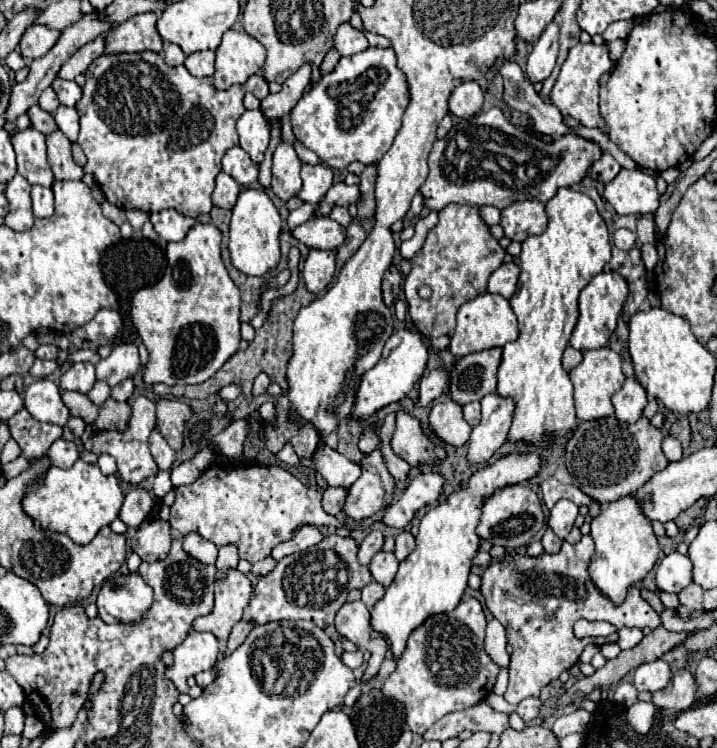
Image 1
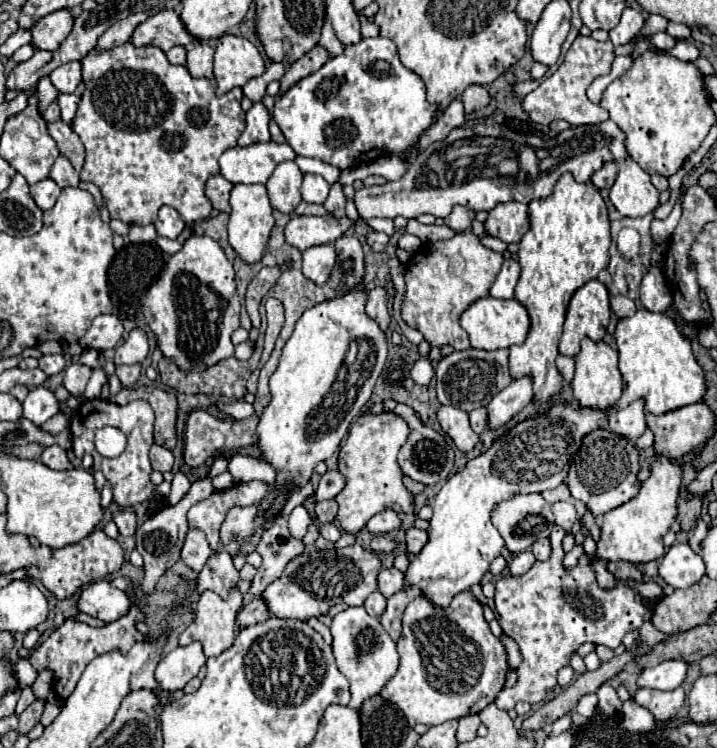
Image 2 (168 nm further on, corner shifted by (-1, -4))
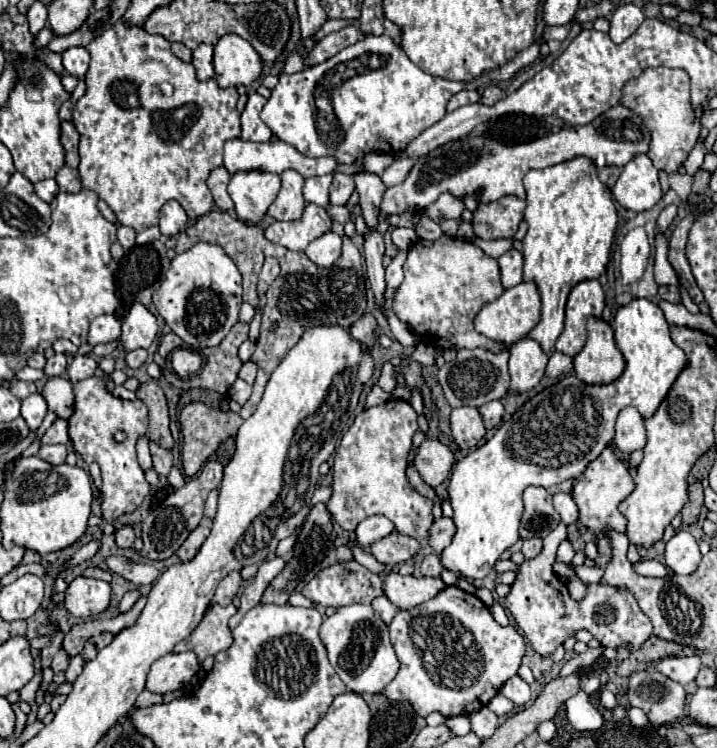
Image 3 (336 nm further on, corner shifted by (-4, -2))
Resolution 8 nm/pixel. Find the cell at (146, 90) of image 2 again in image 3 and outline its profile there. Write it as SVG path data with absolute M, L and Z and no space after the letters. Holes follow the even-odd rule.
M117 20L111 28L87 44L87 50L91 52L89 70L85 74L87 90L77 100L73 110L73 126L81 136L81 162L77 170L83 188L93 190L101 200L107 202L123 226L131 226L137 232L157 224L159 210L167 200L177 200L189 218L207 214L211 210L213 196L209 194L205 180L211 168L223 164L223 144L241 134L241 120L235 108L239 98L237 90L233 86L219 88L213 78L199 82L193 64L181 62L169 46L169 40L163 36L147 34L141 26L131 26L123 20ZM163 82L173 84L173 96L167 98L161 94L159 86ZM197 146L203 146L205 156L189 162L189 152Z

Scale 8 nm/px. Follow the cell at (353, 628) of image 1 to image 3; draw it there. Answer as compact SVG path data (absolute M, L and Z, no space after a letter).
M351 604L341 606L333 616L327 616L321 626L321 642L329 652L329 662L345 682L347 690L359 694L379 694L397 676L399 662L389 642L389 628L373 614L371 606Z

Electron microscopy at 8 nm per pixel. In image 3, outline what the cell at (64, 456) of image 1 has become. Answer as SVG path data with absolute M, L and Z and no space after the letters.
M43 444L37 456L49 464L63 464L67 456L67 448L63 444Z

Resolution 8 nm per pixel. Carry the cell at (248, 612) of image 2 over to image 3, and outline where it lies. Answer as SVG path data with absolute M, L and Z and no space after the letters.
M315 504L311 508L305 524L301 526L301 530L297 534L297 542L293 546L293 558L287 560L285 568L267 586L267 590L265 590L263 598L261 598L261 604L287 604L291 592L297 588L301 578L305 578L309 572L313 572L325 560L325 556L331 550L333 550L333 522L331 522L331 514L325 508L325 504Z

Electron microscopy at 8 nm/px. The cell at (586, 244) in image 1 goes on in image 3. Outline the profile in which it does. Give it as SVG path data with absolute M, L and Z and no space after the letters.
M585 156L543 170L529 170L523 184L527 192L525 220L529 224L523 238L523 280L537 284L543 302L541 320L529 336L537 338L541 348L551 354L553 342L563 330L565 302L571 288L581 280L599 278L609 264L617 230L617 210L611 190L599 180L593 160Z

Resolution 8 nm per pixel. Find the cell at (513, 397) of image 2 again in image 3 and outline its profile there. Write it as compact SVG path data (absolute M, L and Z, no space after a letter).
M523 336L521 340L509 346L509 374L511 374L511 390L525 392L539 384L545 374L545 362L549 356L541 350L539 342Z

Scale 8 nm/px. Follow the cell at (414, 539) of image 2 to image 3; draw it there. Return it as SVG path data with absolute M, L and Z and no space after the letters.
M439 518L433 524L433 530L429 532L429 544L435 548L435 552L443 552L443 548L449 546L455 534L455 522L453 518Z

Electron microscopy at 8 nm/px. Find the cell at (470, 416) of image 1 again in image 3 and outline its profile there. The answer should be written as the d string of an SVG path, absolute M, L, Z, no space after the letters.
M491 400L491 402L487 402L485 406L481 406L479 412L481 412L481 416L483 416L485 428L495 428L495 426L501 424L501 418L503 418L503 414L505 414L505 408L503 408L503 404L501 404L499 400Z

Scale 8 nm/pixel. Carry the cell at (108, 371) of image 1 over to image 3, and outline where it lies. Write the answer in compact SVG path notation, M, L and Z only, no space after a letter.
M135 302L127 314L127 318L121 324L121 342L123 348L137 350L137 348L149 348L149 344L157 336L157 320L155 316L141 304Z

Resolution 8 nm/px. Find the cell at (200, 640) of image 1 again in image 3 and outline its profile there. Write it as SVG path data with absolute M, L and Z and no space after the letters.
M193 652L167 654L159 658L147 676L147 690L155 694L167 694L185 686L199 670L197 656Z

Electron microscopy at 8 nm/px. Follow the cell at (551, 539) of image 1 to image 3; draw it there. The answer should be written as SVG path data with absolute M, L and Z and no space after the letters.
M525 538L521 552L525 558L535 558L541 552L541 546L543 546L541 538Z

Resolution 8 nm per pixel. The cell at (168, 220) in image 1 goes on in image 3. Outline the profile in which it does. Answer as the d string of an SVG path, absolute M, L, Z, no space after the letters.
M169 200L163 204L159 214L159 230L163 236L179 236L187 228L187 214L179 202Z

